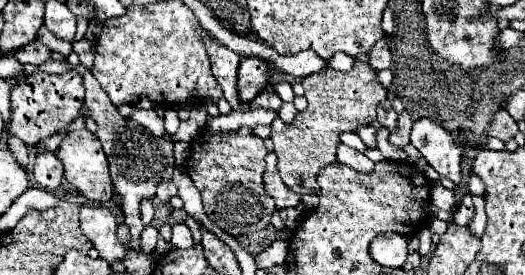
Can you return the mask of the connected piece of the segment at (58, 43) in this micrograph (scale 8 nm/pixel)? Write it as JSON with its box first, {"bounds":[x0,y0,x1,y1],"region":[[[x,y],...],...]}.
{"bounds":[39,26,73,56],"region":[[[45,26],[39,30],[39,42],[43,42],[49,50],[53,50],[53,52],[59,52],[59,54],[63,54],[63,56],[69,56],[71,52],[73,52],[73,46],[71,46],[71,42],[67,42],[67,40],[61,40],[61,38],[55,38],[55,34],[51,34]]]}

